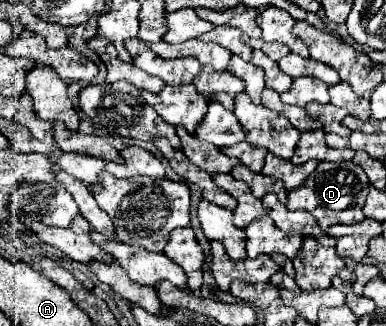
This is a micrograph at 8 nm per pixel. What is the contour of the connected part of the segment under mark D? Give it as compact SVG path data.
M336 161L336 163L320 163L318 169L304 181L304 185L288 191L288 209L304 209L310 211L316 219L320 229L328 229L332 225L354 225L364 221L364 201L368 195L368 177L362 167L352 161Z

